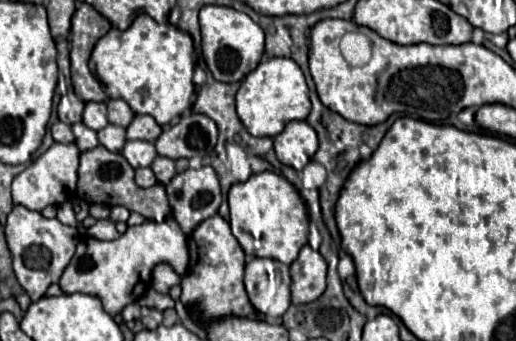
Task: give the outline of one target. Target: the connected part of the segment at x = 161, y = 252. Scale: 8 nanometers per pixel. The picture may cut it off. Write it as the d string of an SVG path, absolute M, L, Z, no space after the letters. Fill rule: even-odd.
M174 218L158 224L158 222L144 222L140 226L128 226L128 230L118 240L98 240L98 238L84 238L78 248L76 256L66 266L60 286L66 294L90 294L102 300L104 310L110 316L122 312L122 308L130 302L136 302L150 286L152 268L160 262L172 264L172 268L182 276L188 268L188 244L186 236L182 234L180 226Z

